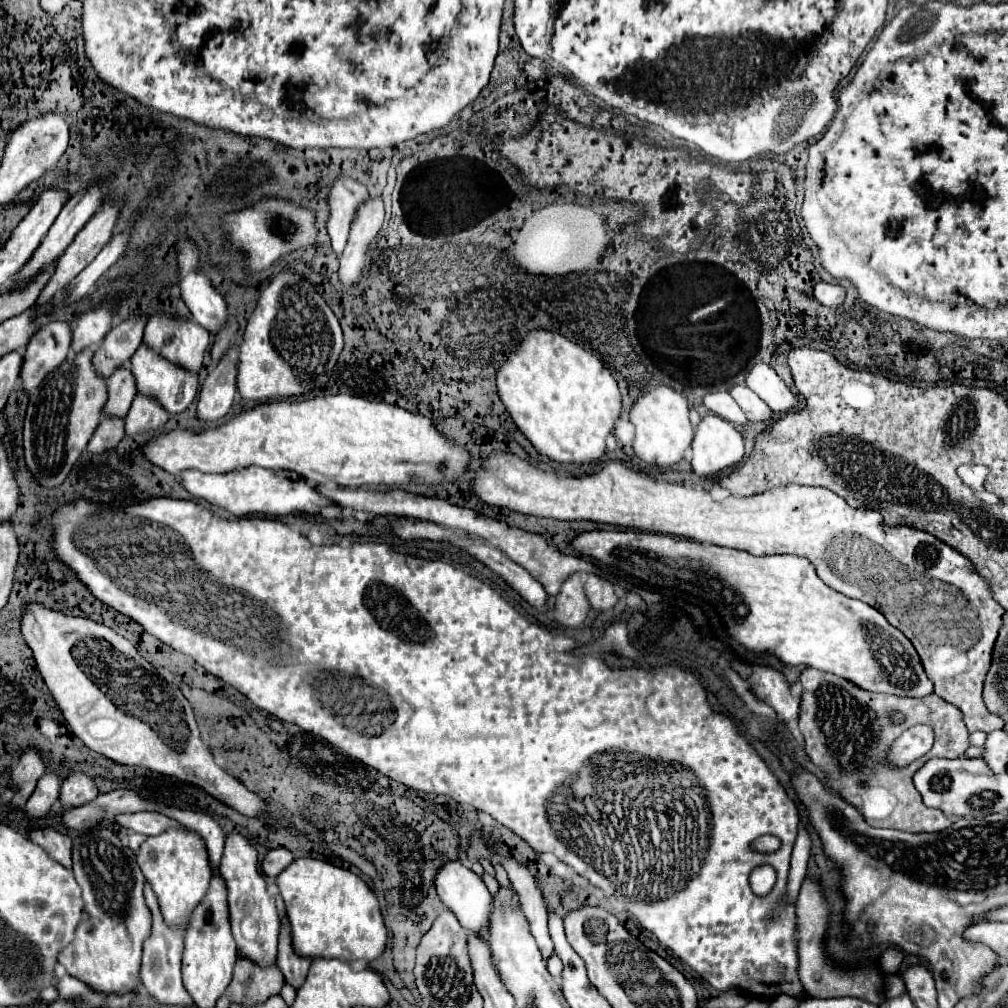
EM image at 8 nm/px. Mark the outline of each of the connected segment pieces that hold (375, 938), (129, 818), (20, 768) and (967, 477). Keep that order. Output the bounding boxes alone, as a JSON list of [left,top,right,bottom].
[[276,857,388,961],[114,813,178,835],[12,745,44,805],[958,466,1000,505]]

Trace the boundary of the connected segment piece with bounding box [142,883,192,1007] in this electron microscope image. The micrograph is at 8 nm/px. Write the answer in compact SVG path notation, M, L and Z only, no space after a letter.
M146 883L144 887L144 897L146 897L146 905L150 907L152 913L152 931L148 935L148 939L144 941L144 953L142 953L142 983L148 989L148 993L152 997L156 997L160 1003L166 1005L182 1005L188 1007L192 1003L184 983L182 983L182 973L180 973L180 965L182 965L182 952L184 946L183 928L178 925L168 925L160 913L160 903L158 897L154 895L152 887Z

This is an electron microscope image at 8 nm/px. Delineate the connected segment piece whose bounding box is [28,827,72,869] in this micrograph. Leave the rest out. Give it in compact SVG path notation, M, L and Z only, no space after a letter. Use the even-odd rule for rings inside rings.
M46 827L46 829L32 829L28 831L28 837L46 849L46 853L56 859L60 865L64 865L66 869L70 869L72 865L72 841L68 835Z

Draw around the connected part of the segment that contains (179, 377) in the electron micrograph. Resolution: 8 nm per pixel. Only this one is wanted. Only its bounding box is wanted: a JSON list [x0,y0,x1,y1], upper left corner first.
[130,343,198,413]

